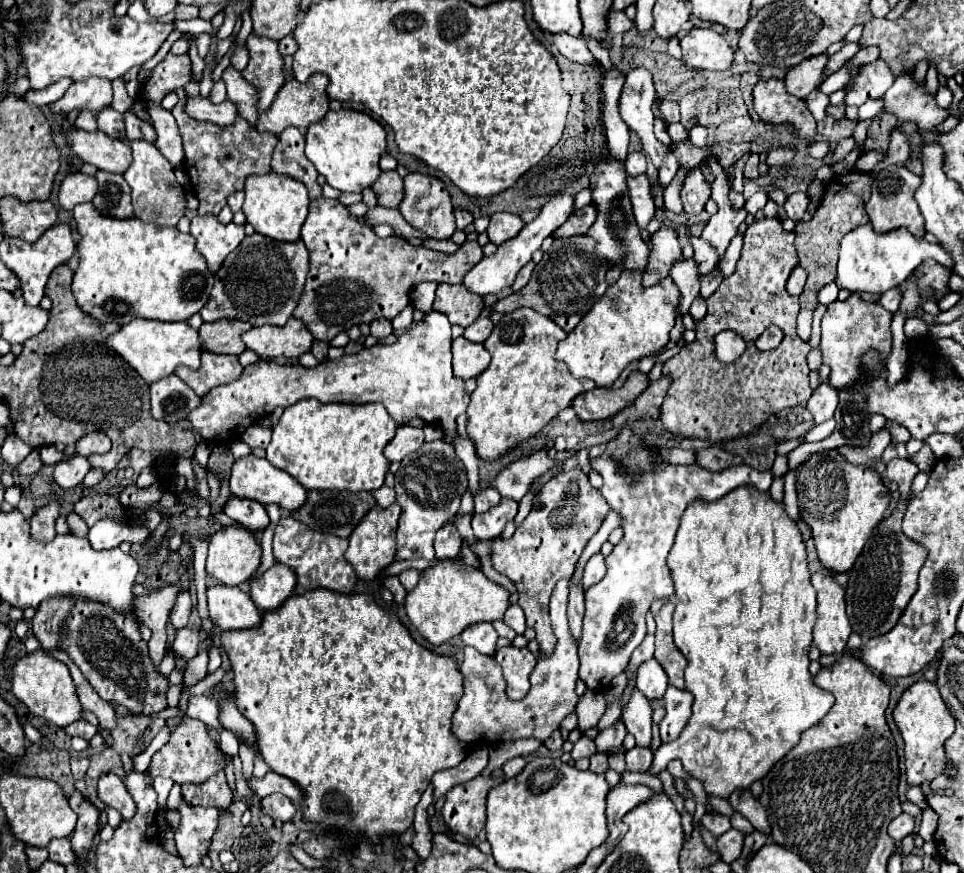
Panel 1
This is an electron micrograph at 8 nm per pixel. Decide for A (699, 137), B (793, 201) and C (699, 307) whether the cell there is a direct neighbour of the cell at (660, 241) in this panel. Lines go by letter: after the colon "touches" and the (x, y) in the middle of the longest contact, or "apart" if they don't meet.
A: apart
B: apart
C: apart

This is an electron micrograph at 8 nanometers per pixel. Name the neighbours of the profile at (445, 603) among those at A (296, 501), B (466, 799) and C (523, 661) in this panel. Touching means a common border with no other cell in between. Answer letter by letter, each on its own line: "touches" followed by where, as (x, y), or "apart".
A: apart
B: apart
C: apart

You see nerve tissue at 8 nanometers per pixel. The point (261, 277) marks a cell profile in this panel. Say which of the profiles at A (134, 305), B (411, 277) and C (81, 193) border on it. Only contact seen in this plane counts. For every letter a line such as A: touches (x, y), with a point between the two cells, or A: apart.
A: touches (209, 294)
B: touches (306, 275)
C: apart

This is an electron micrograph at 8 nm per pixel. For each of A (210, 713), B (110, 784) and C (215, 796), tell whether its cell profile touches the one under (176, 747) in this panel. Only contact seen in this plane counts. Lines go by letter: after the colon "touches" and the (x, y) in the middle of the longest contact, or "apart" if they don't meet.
A: touches (197, 718)
B: apart
C: touches (204, 781)

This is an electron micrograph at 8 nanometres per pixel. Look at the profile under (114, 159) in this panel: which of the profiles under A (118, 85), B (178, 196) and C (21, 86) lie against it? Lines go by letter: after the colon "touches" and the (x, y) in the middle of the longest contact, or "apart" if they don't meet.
A: apart
B: touches (131, 157)
C: apart

